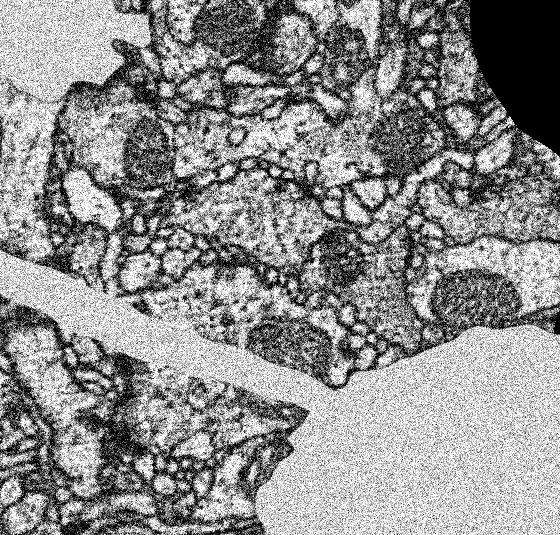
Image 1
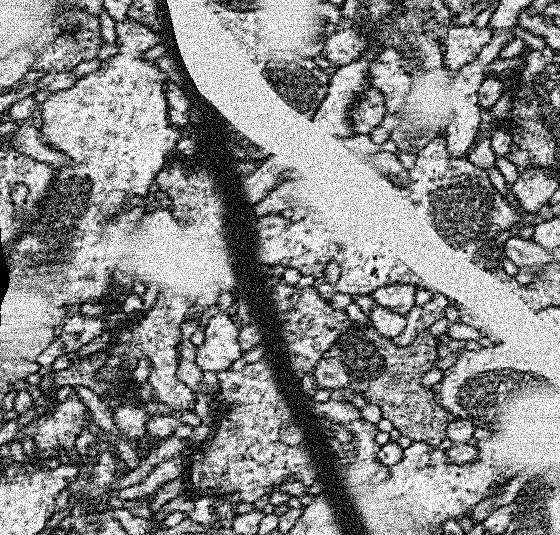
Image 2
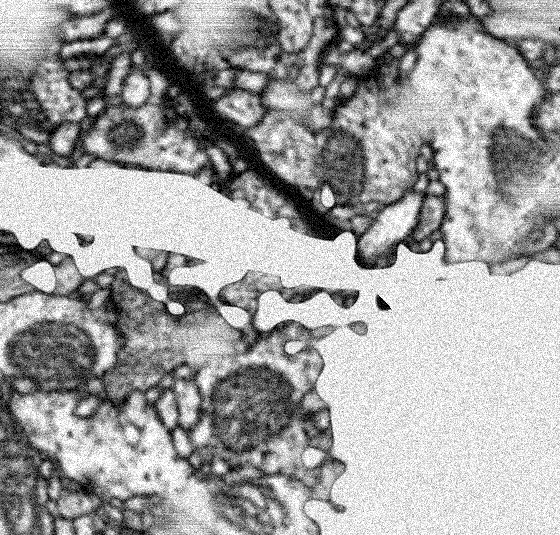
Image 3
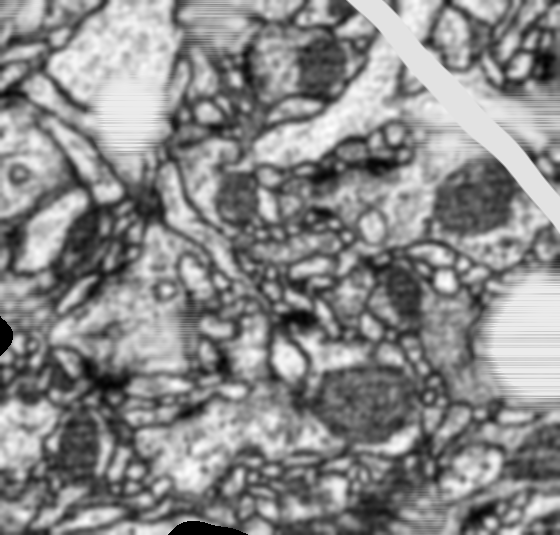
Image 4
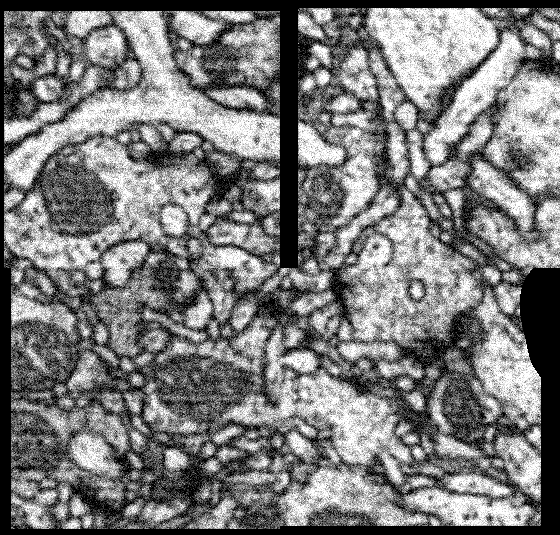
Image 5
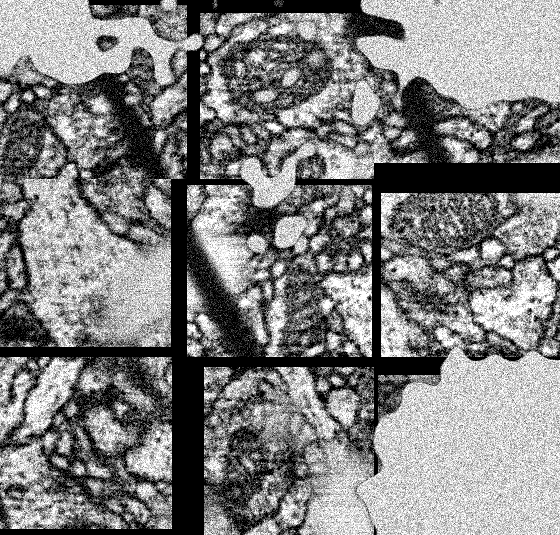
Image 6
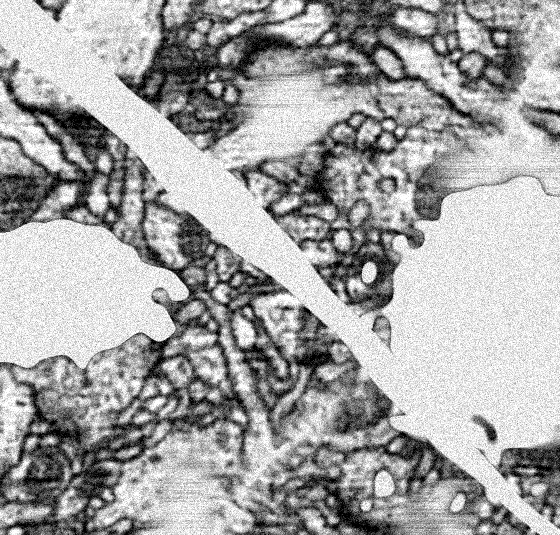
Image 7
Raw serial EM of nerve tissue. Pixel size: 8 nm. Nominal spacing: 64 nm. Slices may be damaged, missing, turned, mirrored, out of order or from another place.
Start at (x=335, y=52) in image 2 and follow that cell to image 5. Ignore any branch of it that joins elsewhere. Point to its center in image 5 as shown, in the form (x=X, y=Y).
(x=190, y=24)

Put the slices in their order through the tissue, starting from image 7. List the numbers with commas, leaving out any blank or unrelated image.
7, 5, 4, 6, 2, 1, 3

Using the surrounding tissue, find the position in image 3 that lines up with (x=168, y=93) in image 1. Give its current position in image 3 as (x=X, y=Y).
(x=316, y=101)

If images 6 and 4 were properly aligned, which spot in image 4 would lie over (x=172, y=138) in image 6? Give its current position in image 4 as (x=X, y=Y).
(x=208, y=278)

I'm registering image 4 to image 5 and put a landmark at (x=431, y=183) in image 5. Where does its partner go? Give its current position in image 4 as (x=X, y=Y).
(x=136, y=199)

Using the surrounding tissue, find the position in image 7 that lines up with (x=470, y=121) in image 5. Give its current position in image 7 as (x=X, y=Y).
(x=46, y=168)

